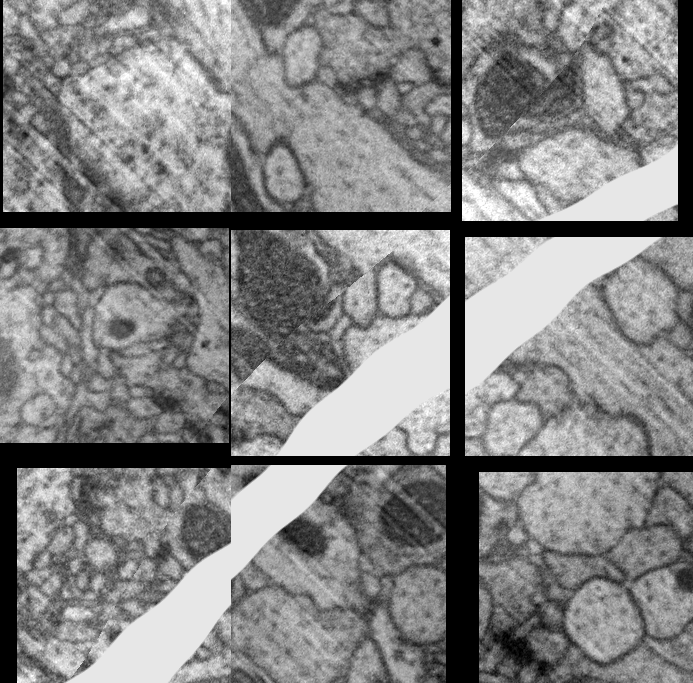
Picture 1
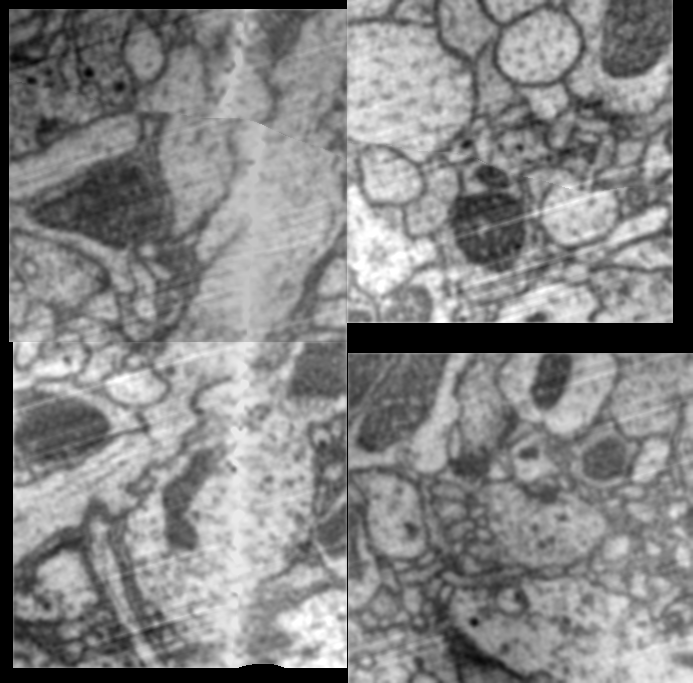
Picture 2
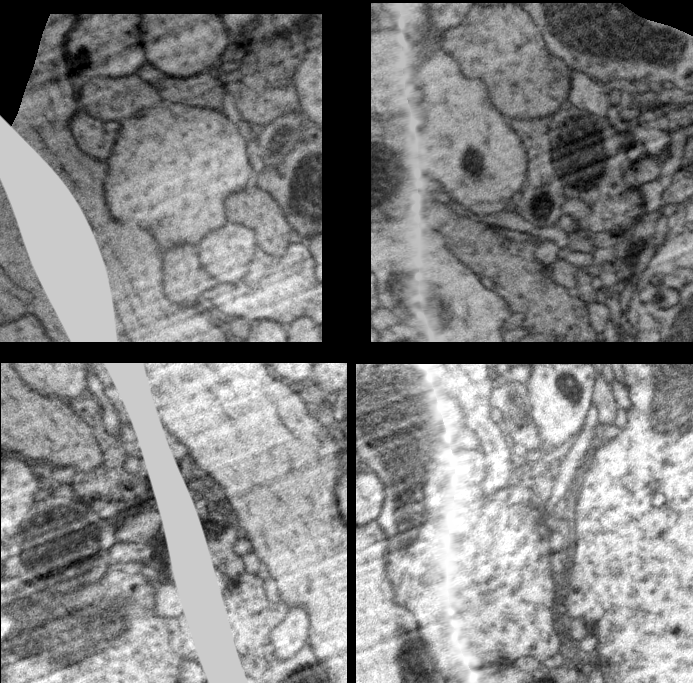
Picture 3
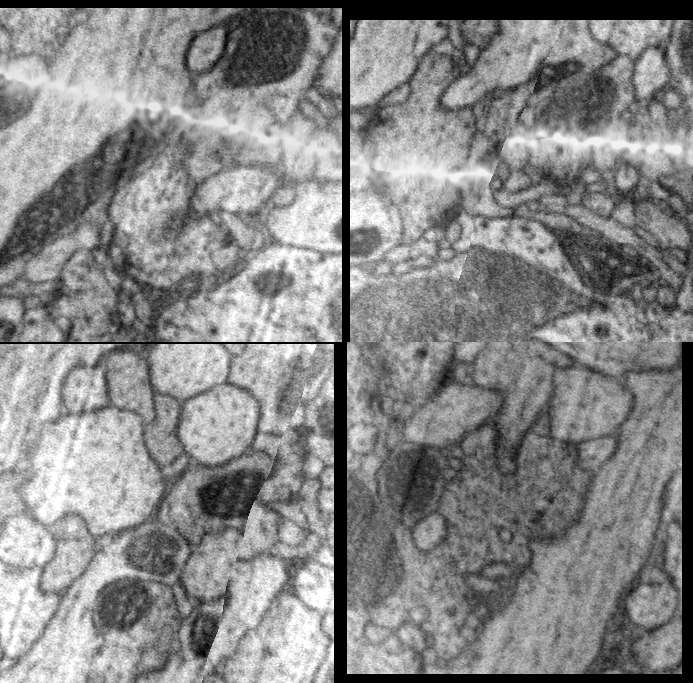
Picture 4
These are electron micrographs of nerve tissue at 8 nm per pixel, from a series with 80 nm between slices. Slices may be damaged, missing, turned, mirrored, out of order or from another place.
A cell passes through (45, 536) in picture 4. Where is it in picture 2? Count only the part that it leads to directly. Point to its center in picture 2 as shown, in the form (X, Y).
(387, 179)

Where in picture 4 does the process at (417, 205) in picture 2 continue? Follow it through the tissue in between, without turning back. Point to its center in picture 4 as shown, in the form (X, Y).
(77, 547)

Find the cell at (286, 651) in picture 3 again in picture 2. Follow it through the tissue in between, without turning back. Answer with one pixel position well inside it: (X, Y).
(140, 388)

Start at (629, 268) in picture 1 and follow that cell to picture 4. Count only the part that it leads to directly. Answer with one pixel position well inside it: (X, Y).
(585, 405)

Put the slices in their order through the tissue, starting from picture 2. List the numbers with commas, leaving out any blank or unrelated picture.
2, 1, 3, 4

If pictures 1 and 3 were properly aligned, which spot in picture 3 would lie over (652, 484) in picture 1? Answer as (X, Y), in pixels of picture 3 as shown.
(115, 166)

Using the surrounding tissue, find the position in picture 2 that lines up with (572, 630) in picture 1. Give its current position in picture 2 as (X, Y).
(558, 71)

